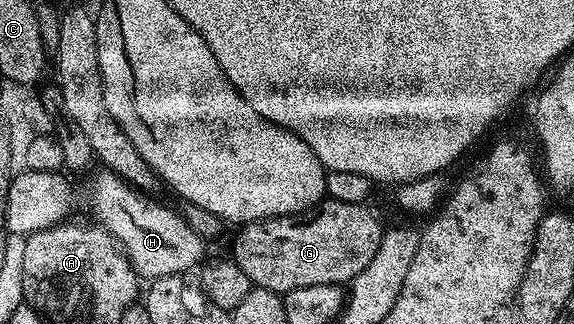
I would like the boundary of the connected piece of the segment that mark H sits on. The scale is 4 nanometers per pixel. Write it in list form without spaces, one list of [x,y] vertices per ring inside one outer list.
[[[99,171],[90,184],[90,208],[94,211],[95,218],[98,219],[95,221],[114,237],[139,277],[177,276],[189,273],[189,268],[196,267],[195,269],[197,269],[203,263],[202,247],[204,247],[204,241],[195,230],[192,230],[192,226],[188,224],[181,211],[173,212],[168,205],[161,204],[160,201],[153,200],[150,196],[145,196],[145,191],[134,187],[114,171]]]

